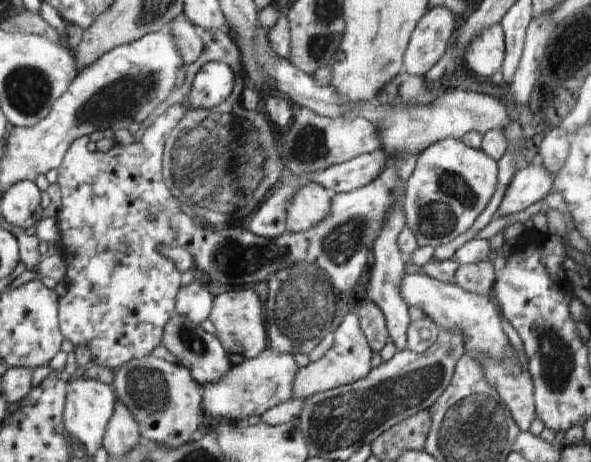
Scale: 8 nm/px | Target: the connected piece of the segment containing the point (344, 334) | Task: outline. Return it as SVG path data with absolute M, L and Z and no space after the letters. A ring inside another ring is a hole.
M357 312L348 313L334 333L331 349L321 359L298 368L291 397L292 399L304 399L316 393L359 381L367 377L367 373L371 371L371 359L373 359L373 350L361 331L358 314Z

